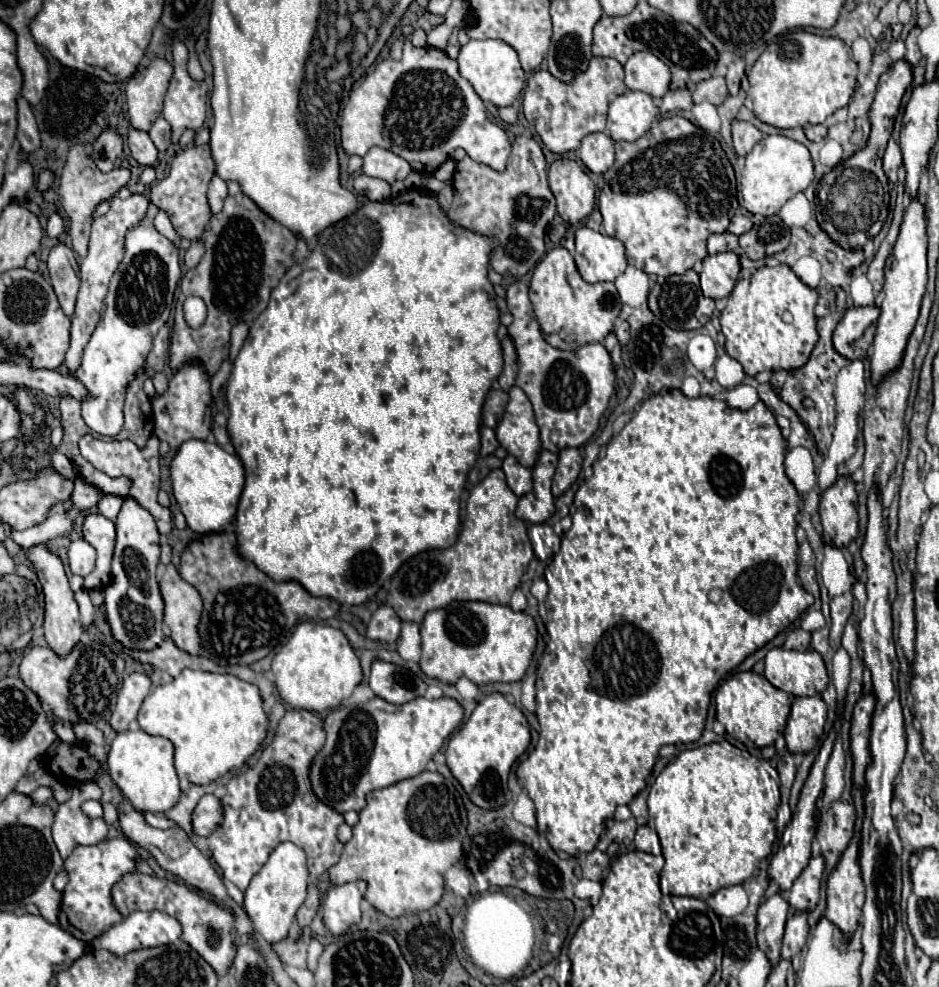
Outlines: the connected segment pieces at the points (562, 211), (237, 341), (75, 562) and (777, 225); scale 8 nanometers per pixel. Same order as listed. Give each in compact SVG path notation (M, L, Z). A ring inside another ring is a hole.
M555 160L549 168L549 186L557 200L557 212L567 224L575 226L593 212L595 184L575 160Z
M245 322L233 326L233 332L231 332L231 348L229 348L229 360L231 360L231 362L235 360L239 348L243 346L243 342L245 342L245 338L247 338L247 332L249 332L249 326L247 326Z
M73 540L69 546L69 568L73 574L87 576L95 568L95 548L85 540Z
M755 218L753 228L747 234L739 236L739 246L751 260L761 260L773 256L789 246L791 232L789 228L777 218Z

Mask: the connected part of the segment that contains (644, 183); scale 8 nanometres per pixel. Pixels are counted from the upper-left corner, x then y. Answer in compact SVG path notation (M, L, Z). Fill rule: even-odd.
M671 116L653 122L651 130L635 142L615 142L615 152L615 164L605 172L605 182L599 192L603 230L625 244L627 262L643 272L655 276L685 274L697 260L707 256L707 238L713 232L725 232L731 222L729 214L733 216L739 208L733 166L719 140L693 126L689 120Z

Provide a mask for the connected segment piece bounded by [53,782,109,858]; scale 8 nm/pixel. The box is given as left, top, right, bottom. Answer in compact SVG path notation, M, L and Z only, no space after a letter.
M95 783L74 784L84 787L85 792L75 789L71 800L61 804L59 810L55 812L55 822L53 822L53 840L59 848L59 854L67 858L73 848L77 846L91 846L99 844L101 840L107 838L107 824L103 818L87 818L79 806L83 799L100 799L102 796L101 789Z

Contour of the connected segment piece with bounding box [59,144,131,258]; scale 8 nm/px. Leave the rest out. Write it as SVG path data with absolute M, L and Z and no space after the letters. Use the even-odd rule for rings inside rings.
M75 144L71 146L69 150L69 156L67 156L67 164L63 168L63 174L61 174L61 180L59 180L59 198L61 198L61 206L63 210L67 212L69 220L71 220L71 228L69 228L69 234L71 234L71 242L73 242L73 250L79 258L85 258L87 256L87 244L89 244L89 230L91 230L91 214L95 210L95 206L103 200L109 200L111 196L115 196L115 192L119 188L123 188L131 178L131 170L129 168L115 168L111 172L101 172L91 154L85 152L85 144Z

